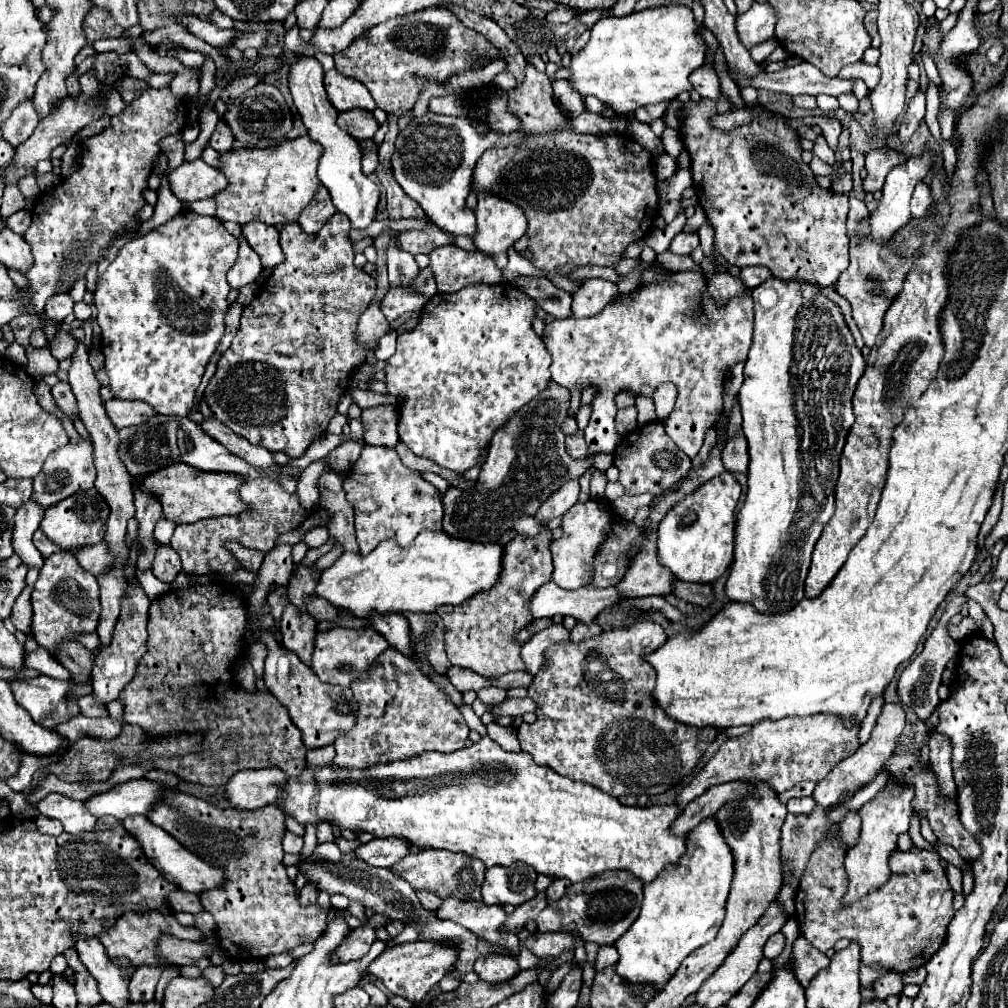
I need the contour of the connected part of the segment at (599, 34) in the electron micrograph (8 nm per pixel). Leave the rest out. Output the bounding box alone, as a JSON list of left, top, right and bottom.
[570,6,704,114]

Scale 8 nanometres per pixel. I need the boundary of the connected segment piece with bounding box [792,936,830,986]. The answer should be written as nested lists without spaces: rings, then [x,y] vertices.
[[[798,936],[798,940],[792,946],[792,958],[794,974],[802,986],[808,986],[810,980],[830,964],[830,958],[824,952],[814,950],[814,946],[810,946],[810,942],[806,942],[806,938],[802,936]]]

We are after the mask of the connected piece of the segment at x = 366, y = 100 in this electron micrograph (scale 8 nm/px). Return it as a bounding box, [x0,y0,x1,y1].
[324,68,374,110]

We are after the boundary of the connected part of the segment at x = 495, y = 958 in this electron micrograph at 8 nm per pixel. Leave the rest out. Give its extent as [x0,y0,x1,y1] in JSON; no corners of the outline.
[474,954,518,984]

